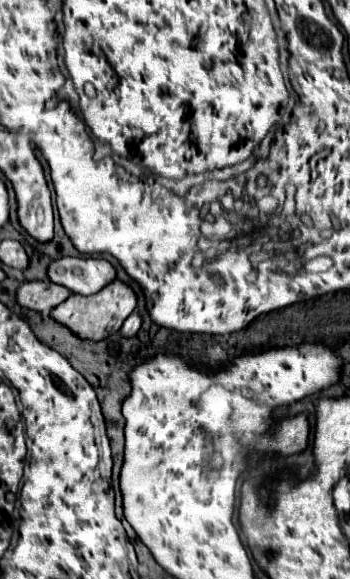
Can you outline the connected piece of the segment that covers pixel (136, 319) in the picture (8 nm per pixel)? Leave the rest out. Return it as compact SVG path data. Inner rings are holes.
M134 312L134 314L130 314L130 316L126 318L124 326L120 328L120 334L124 334L124 336L134 336L134 334L140 330L140 326L142 326L142 314Z

